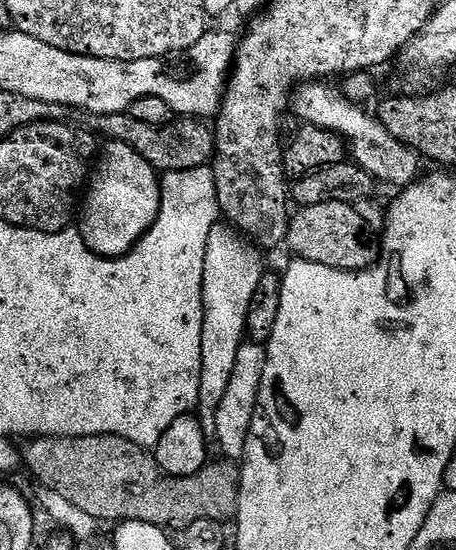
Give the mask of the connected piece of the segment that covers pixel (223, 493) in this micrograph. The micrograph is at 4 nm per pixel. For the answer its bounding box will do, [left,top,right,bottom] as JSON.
[25,436,241,534]

